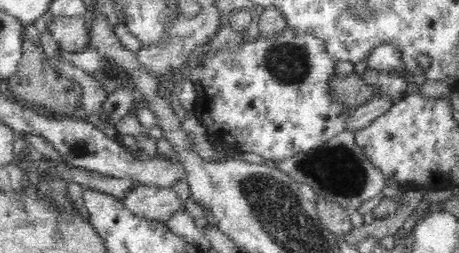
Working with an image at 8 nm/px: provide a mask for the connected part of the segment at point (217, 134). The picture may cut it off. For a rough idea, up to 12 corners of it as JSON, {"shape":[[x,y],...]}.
{"shape":[[289,23],[183,65],[210,141],[277,163],[349,130],[340,59]]}

